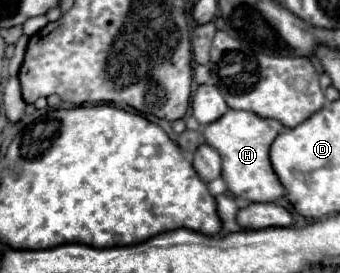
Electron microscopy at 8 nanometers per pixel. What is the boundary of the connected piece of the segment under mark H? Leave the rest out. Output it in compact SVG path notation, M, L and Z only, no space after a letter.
M228 110L216 122L204 126L204 142L212 146L222 158L222 180L234 196L246 198L248 202L274 202L284 196L284 188L272 170L268 150L284 126L276 120L260 118L252 112Z

